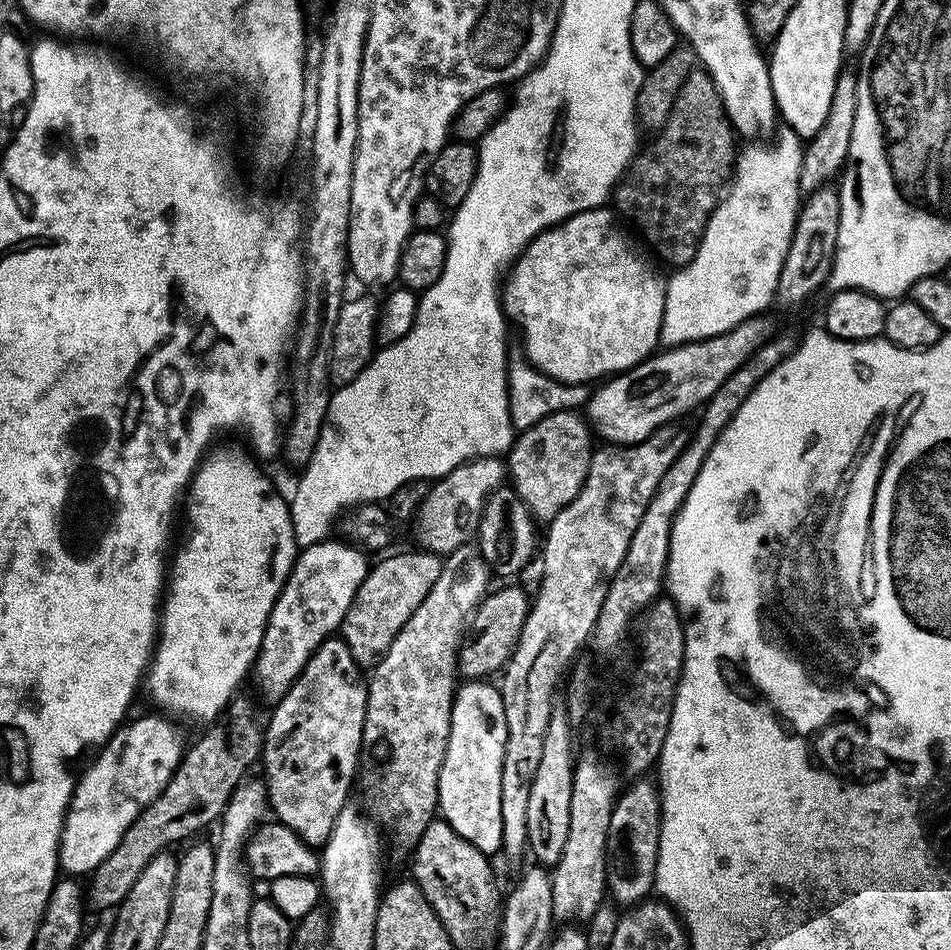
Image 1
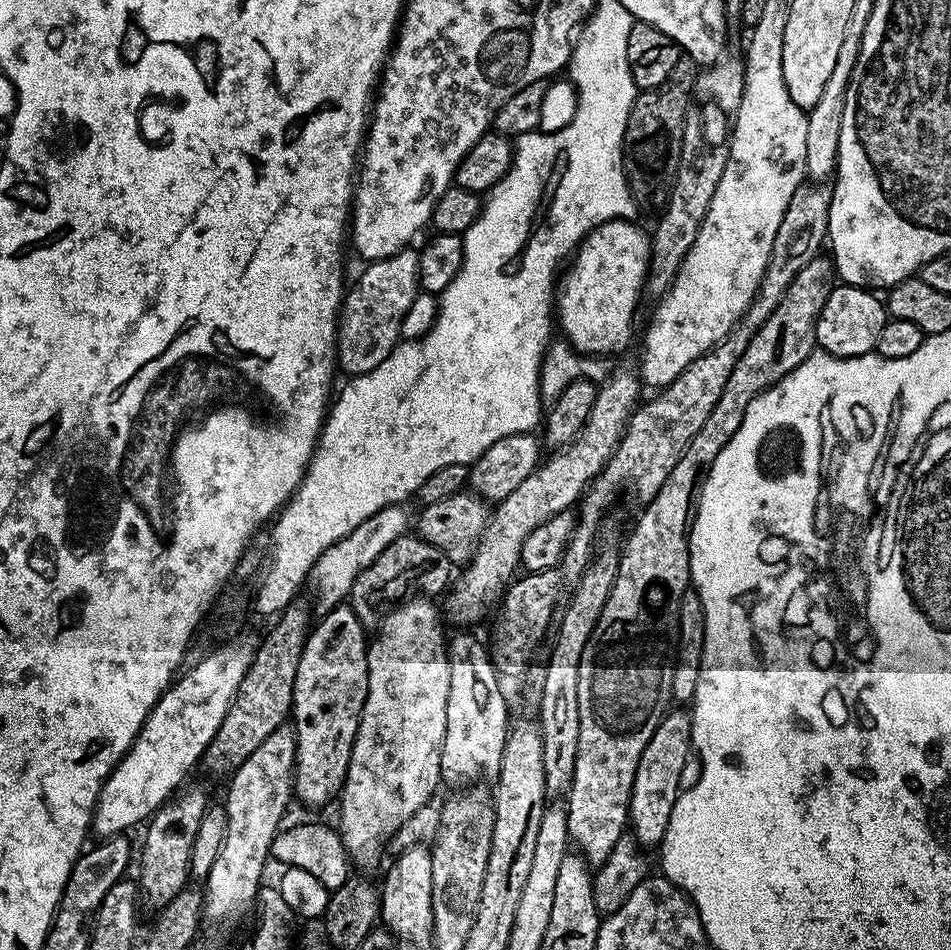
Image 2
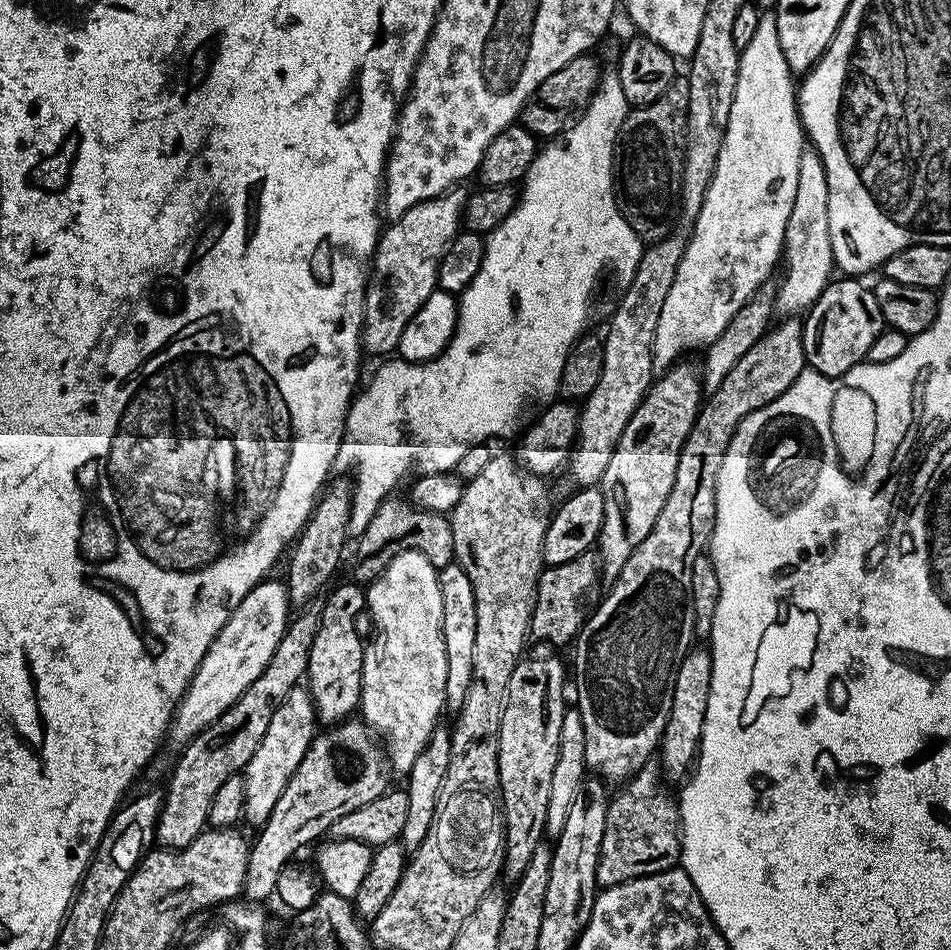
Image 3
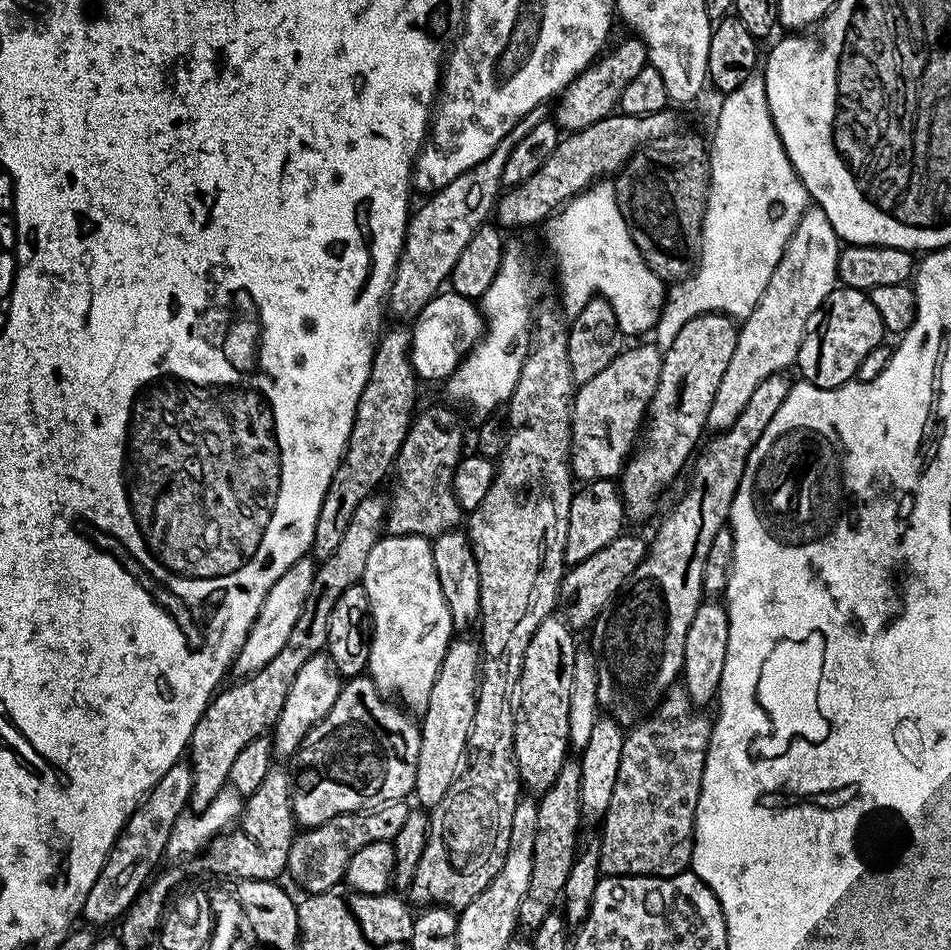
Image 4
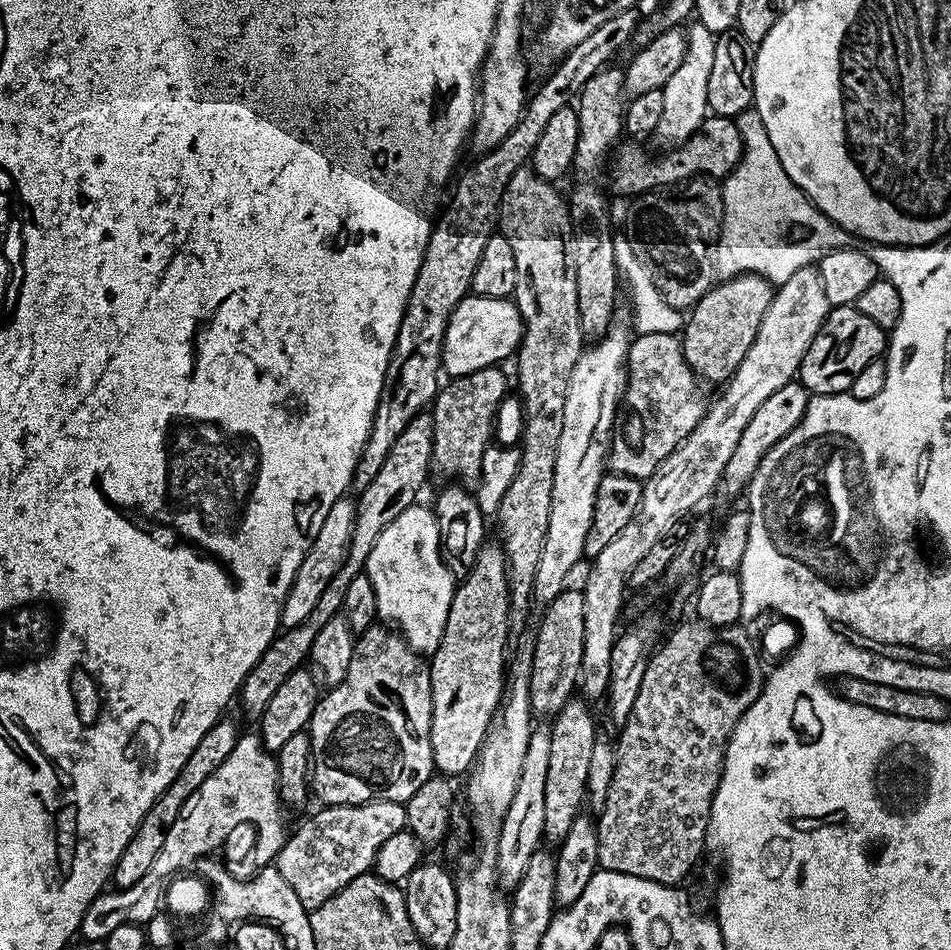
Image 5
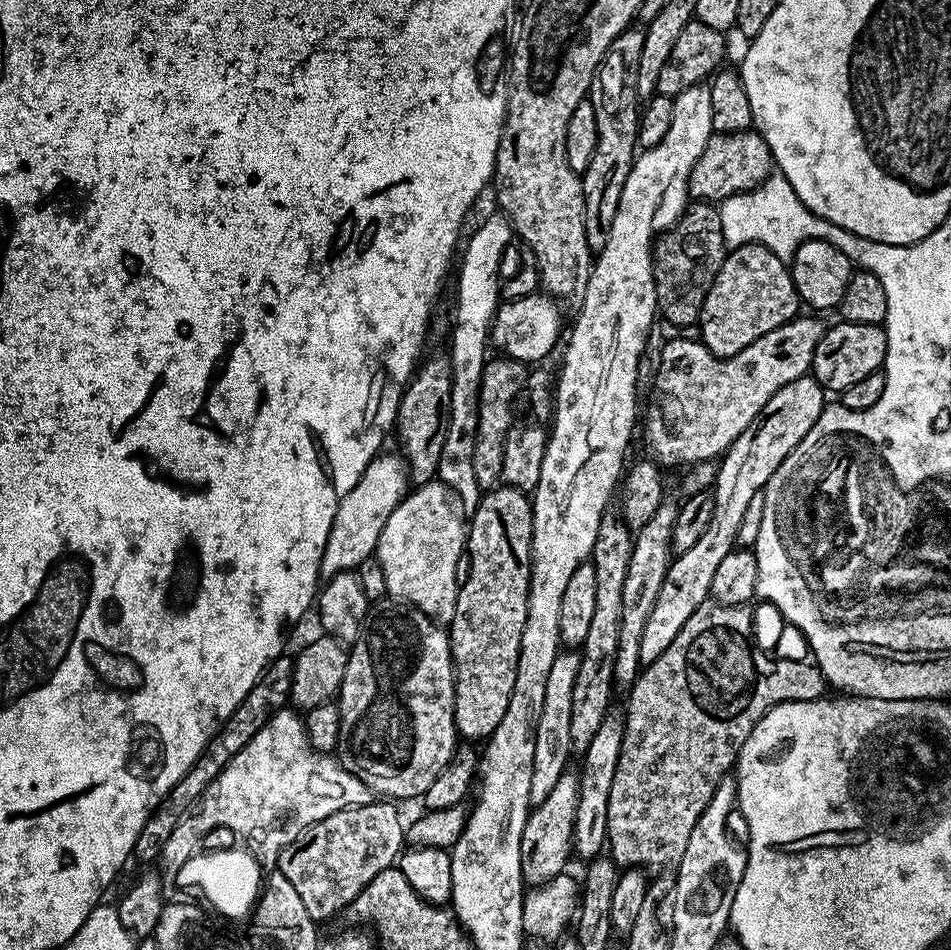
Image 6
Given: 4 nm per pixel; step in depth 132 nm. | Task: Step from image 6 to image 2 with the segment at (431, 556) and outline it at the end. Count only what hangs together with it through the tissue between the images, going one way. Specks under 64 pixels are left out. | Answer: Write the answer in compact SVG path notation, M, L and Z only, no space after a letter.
M409 598L395 605L381 619L374 632L376 637L373 640L371 637L368 644L368 693L366 694L366 702L358 722L358 734L354 738L354 746L350 754L344 787L338 793L338 801L340 800L340 824L338 823L340 840L344 843L344 849L348 851L349 861L355 867L356 864L360 868L374 867L379 862L380 855L385 855L389 838L402 826L402 822L406 822L406 818L410 818L415 812L425 808L431 801L428 799L435 794L436 787L442 784L440 767L442 766L442 746L446 738L446 702L450 698L450 662L448 661L446 636L444 640L444 632L440 629L440 616L436 613L435 606L428 600L431 599Z

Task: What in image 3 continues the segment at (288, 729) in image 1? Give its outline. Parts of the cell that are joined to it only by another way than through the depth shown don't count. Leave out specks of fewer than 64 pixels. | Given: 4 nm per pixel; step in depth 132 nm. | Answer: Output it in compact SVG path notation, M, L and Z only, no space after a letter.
M338 584L327 593L328 601L323 601L320 609L320 625L318 634L314 634L314 646L310 646L306 677L306 687L316 707L317 721L324 726L343 724L349 719L359 709L362 690L366 644L363 639L360 641L356 615L365 611L366 592L356 584Z

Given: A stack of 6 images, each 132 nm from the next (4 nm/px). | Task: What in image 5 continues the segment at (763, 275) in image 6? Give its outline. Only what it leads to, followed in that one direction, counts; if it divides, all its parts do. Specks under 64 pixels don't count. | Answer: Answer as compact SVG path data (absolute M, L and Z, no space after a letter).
M745 274L713 283L712 287L705 292L704 297L697 304L692 305L682 329L682 343L686 362L701 381L709 380L710 383L720 386L736 373L736 368L742 362L742 358L746 358L746 350L750 350L758 334L758 326L762 324L762 318L770 306L773 291L774 285L763 276Z

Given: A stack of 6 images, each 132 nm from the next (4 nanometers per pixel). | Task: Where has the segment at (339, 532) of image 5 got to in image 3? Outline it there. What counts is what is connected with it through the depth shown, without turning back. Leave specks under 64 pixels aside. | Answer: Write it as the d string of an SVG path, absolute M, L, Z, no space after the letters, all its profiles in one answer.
M265 578L259 584L254 585L242 598L242 602L237 608L232 609L232 616L222 626L220 633L214 638L210 650L202 658L200 668L194 674L194 678L188 683L188 688L184 692L184 698L176 706L176 715L170 725L170 740L177 746L183 746L191 742L206 726L210 726L227 708L238 699L247 688L266 670L278 642L284 637L284 631L288 629L290 619L290 601L288 599L288 589L283 583L280 584L273 578Z

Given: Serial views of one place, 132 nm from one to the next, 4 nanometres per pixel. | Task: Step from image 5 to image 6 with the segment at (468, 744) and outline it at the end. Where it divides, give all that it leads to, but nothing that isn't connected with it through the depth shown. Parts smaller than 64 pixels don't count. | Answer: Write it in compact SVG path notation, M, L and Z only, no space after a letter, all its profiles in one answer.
M497 486L485 491L480 497L478 506L470 514L470 523L466 528L466 572L468 577L459 581L456 590L454 618L447 629L448 640L452 644L452 663L456 669L456 693L454 694L454 722L456 731L465 741L483 741L502 722L502 714L506 714L506 706L510 706L510 694L514 694L514 674L518 674L518 654L522 646L522 626L526 626L526 610L528 609L528 579L532 573L532 501L529 493L520 492L517 488Z

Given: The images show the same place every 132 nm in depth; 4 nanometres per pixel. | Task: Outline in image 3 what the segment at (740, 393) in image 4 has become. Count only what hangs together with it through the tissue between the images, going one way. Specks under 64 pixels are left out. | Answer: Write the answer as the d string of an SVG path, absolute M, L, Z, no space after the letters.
M811 146L805 147L798 162L798 191L794 193L794 210L790 210L790 218L786 222L783 266L784 277L778 280L775 311L781 317L792 318L807 313L834 276L826 170L822 158Z

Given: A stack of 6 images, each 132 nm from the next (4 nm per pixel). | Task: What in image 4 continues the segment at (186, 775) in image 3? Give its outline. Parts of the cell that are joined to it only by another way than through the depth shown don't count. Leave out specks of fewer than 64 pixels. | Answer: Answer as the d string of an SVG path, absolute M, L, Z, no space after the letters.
M380 494L367 496L358 502L354 515L350 517L346 535L334 554L316 564L314 582L310 582L310 594L306 594L302 614L298 614L298 622L294 622L294 630L290 630L286 646L282 646L282 650L278 650L278 654L274 654L266 666L240 678L237 684L229 683L221 687L212 697L202 718L198 718L198 726L194 726L190 745L191 811L206 810L206 806L210 806L210 802L225 791L234 758L238 758L246 742L254 742L254 738L265 735L275 725L278 714L282 714L282 706L286 706L286 694L290 694L290 686L294 686L294 677L302 670L302 665L327 649L326 629L330 626L334 605L338 603L338 598L342 598L345 590L363 581L370 550L374 550L376 543L382 539L387 519L388 500L380 497Z

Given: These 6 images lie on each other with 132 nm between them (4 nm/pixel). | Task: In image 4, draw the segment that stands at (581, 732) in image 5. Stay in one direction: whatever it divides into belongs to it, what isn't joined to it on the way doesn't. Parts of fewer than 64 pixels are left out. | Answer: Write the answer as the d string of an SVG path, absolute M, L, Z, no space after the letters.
M569 758L564 761L562 770L558 770L558 778L554 778L554 782L550 782L550 786L538 796L538 826L534 834L534 850L532 851L534 862L530 865L530 886L526 886L522 906L518 906L520 915L518 924L521 929L535 930L538 926L542 926L542 921L550 913L557 911L561 903L566 877L570 874L570 866L574 866L578 833L581 831L581 798L580 761Z

